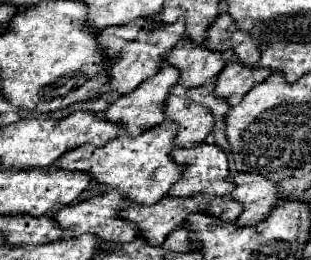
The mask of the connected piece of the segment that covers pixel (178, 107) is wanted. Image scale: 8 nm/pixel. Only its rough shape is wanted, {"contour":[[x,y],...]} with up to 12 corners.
{"contour":[[165,99],[167,121],[177,123],[177,147],[199,145],[213,127],[205,107]]}

